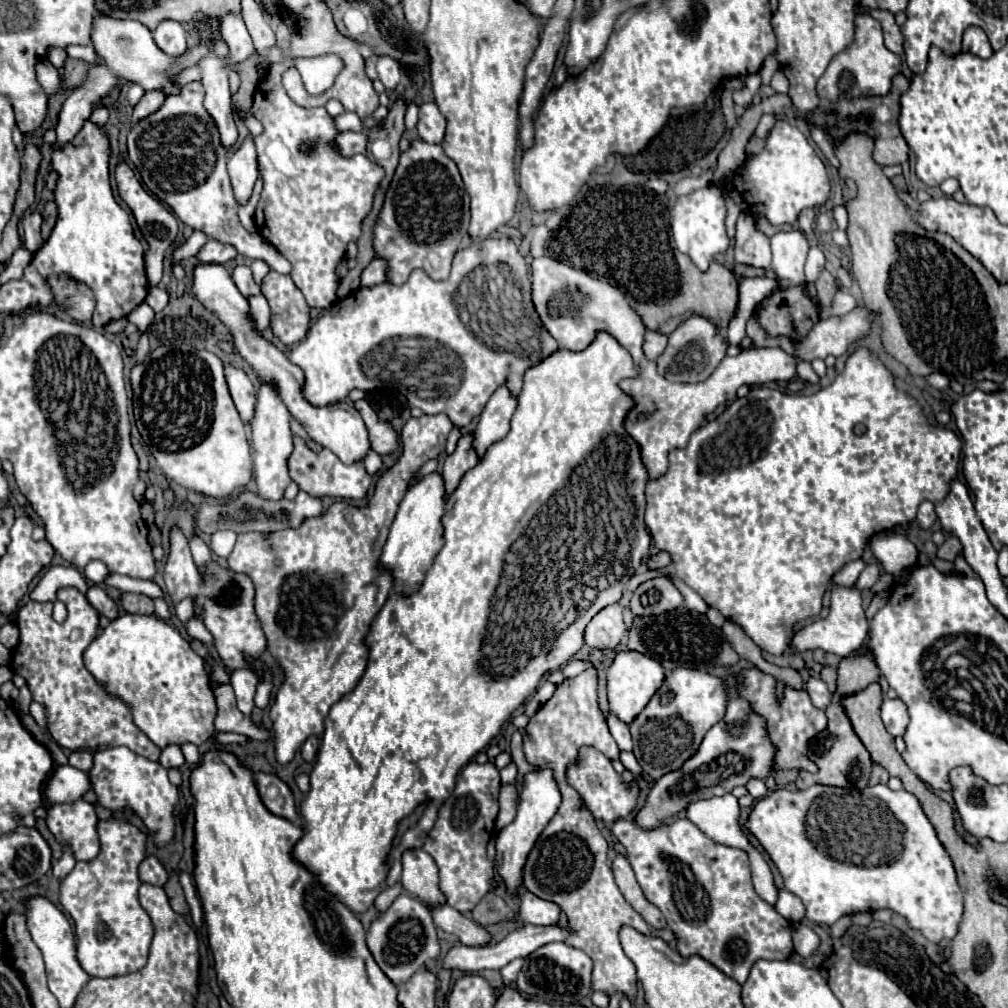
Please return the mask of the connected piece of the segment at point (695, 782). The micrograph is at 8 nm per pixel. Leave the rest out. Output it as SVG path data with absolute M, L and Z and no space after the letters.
M730 700L724 720L706 732L698 752L690 756L680 770L664 774L650 786L646 802L632 822L644 830L660 828L670 818L686 812L690 802L724 796L732 792L734 786L744 786L748 778L766 778L772 772L772 756L774 748L770 748L770 740L766 740L766 724L762 716L752 714L746 700Z

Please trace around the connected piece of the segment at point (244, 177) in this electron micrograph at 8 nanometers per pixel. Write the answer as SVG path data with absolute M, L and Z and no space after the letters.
M248 134L244 138L242 146L228 160L228 174L230 174L234 196L236 196L238 204L244 204L250 198L254 182L258 178L256 146L254 146L254 136L252 134Z

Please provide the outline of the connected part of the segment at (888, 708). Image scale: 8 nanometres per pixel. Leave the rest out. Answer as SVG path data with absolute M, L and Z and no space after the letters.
M884 698L882 704L882 718L884 718L884 726L892 736L902 736L906 726L908 726L908 708L900 698Z

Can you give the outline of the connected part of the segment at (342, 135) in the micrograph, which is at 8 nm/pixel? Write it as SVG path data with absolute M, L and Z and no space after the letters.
M338 132L332 140L332 146L340 152L342 158L350 158L366 150L366 134L364 132Z

